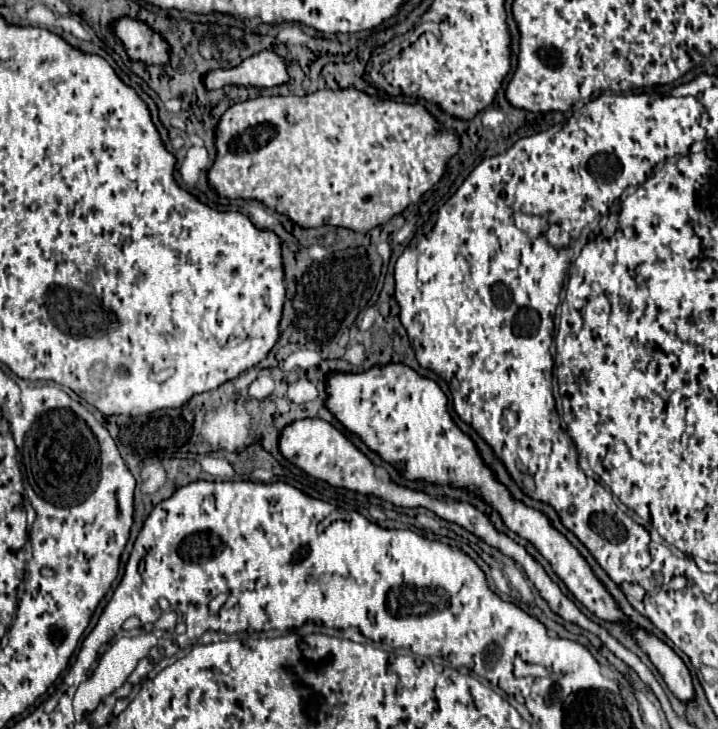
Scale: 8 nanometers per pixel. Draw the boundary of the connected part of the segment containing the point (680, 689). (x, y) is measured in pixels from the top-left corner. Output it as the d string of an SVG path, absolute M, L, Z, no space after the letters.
M634 630L634 638L638 640L640 648L650 656L652 664L658 668L658 672L662 674L666 686L674 692L674 696L682 702L692 700L694 698L692 678L680 656L670 646L646 634L644 630Z

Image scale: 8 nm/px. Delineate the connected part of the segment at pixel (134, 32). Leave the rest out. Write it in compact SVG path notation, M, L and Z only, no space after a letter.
M122 18L112 24L118 38L122 40L128 56L132 60L142 60L146 64L168 62L168 46L160 34L150 30L144 22Z

